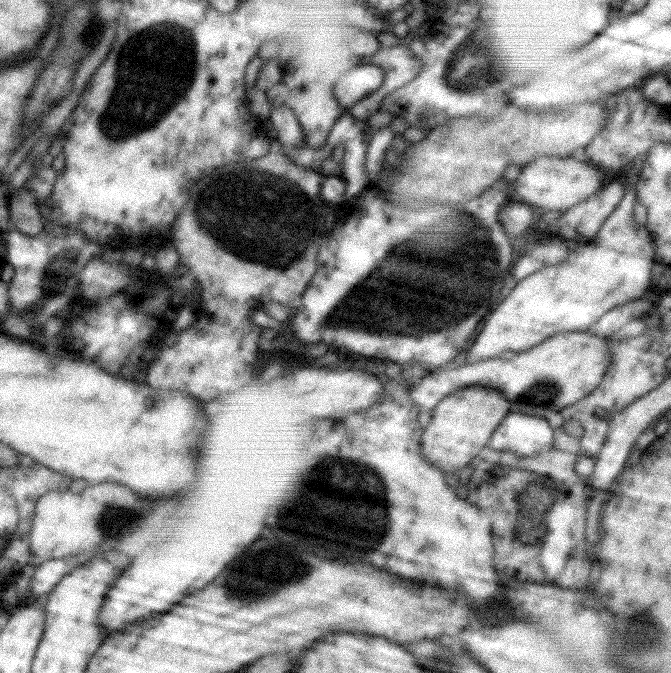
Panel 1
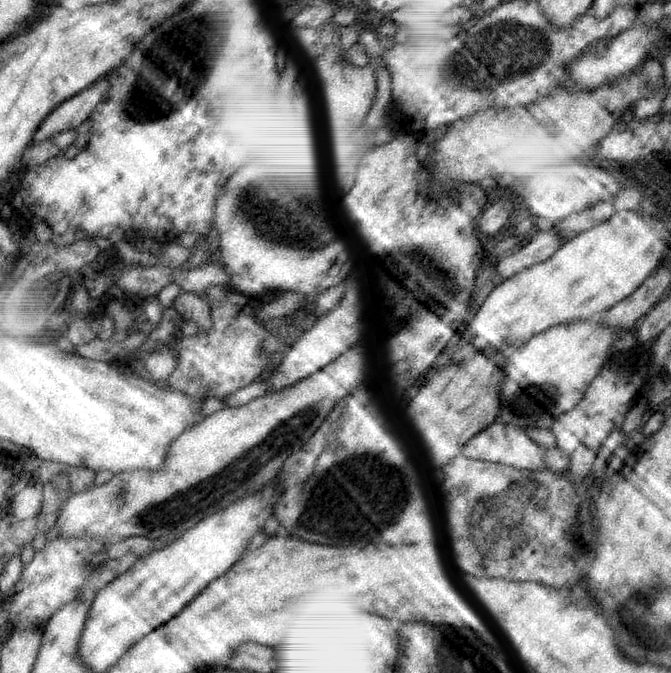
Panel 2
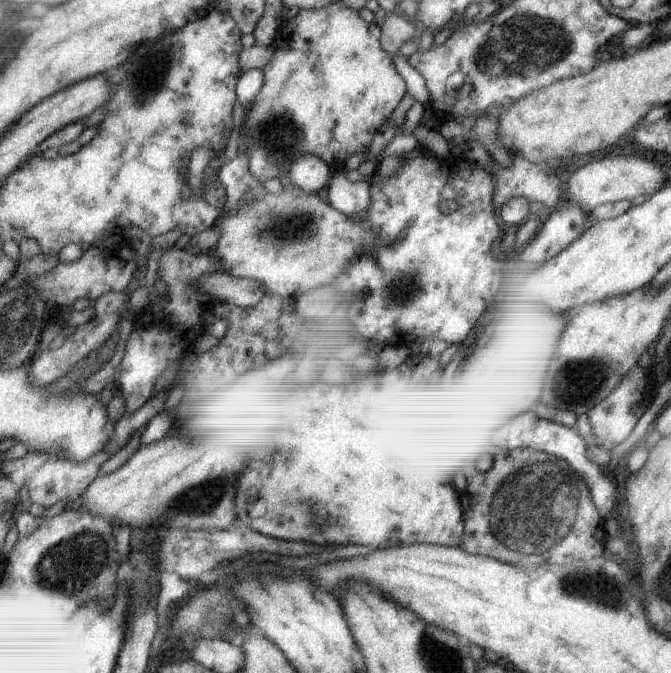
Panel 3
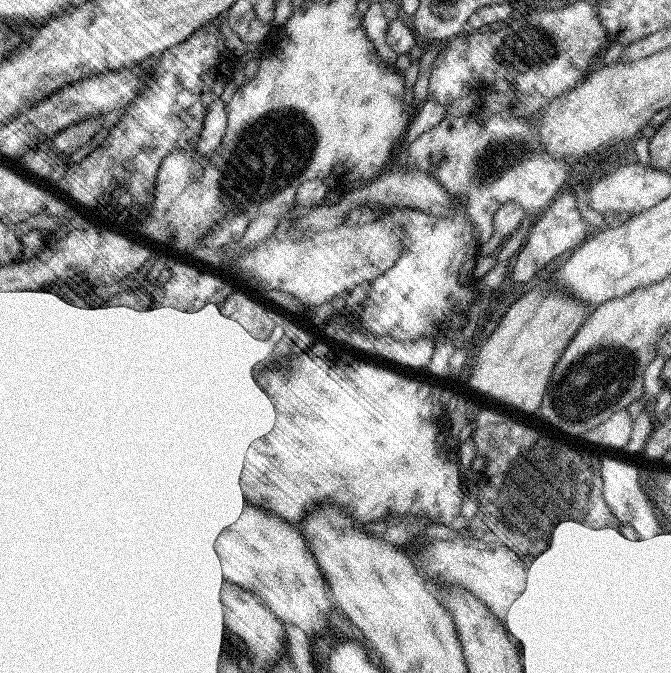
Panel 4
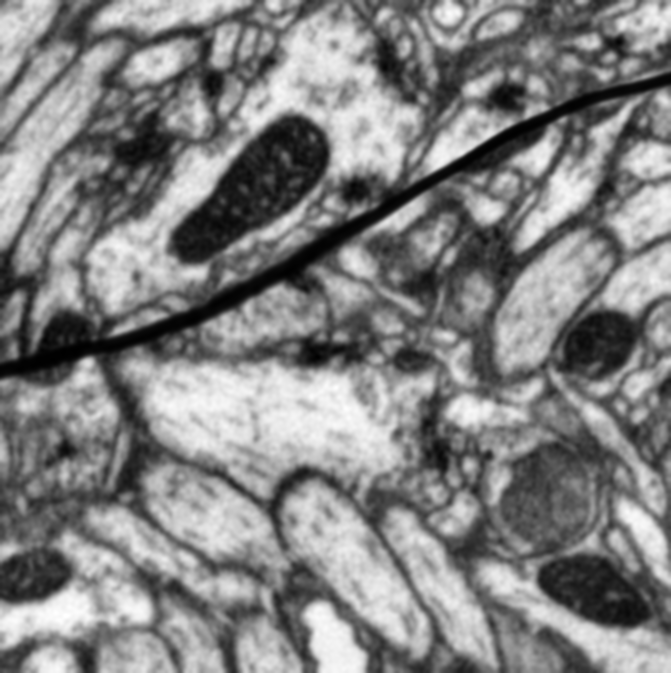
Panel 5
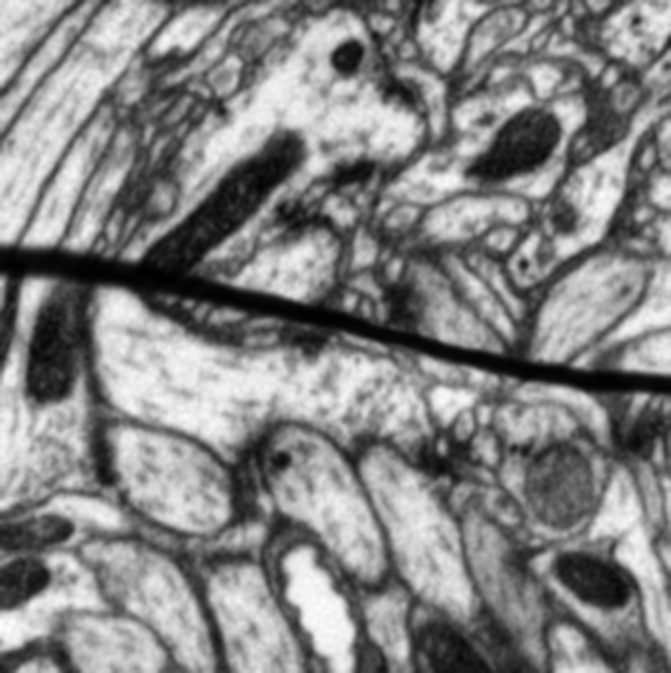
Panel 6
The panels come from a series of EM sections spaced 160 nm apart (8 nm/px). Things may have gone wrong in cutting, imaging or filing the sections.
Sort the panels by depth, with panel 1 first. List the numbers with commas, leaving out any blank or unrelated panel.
1, 2, 3, 4, 5, 6

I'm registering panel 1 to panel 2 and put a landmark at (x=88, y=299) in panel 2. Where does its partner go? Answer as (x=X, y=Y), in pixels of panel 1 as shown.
(x=74, y=305)

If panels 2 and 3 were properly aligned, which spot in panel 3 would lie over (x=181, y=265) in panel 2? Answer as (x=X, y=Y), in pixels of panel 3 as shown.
(x=164, y=272)

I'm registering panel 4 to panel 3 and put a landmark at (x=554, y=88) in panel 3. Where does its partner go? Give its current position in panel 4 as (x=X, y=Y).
(x=550, y=97)

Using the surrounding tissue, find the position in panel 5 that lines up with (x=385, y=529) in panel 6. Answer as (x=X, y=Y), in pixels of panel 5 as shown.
(x=380, y=538)

